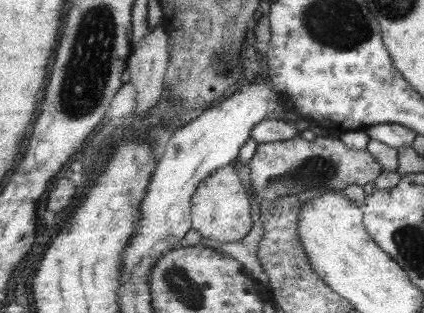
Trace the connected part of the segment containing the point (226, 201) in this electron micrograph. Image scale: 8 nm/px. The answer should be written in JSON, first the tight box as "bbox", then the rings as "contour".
{"bbox":[191,164,253,243],"contour":[[[235,164],[217,169],[206,180],[202,180],[191,201],[193,228],[202,237],[228,243],[240,241],[252,229],[252,201],[253,193],[244,187],[243,178]]]}

